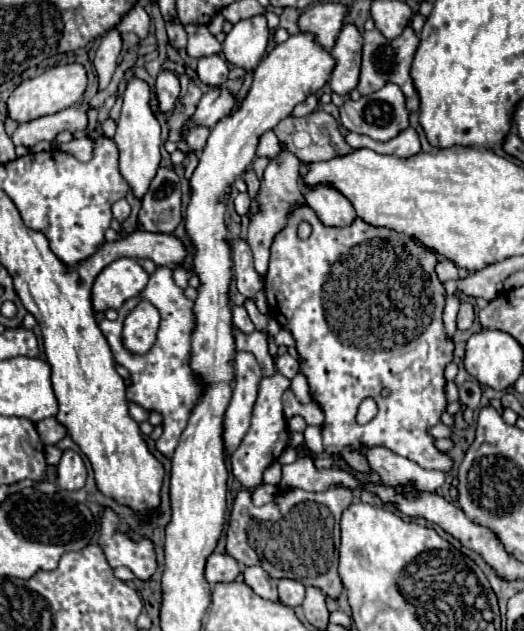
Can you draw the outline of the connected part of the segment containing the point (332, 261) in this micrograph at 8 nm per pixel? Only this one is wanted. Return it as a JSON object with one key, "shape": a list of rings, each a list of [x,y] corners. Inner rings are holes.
{"shape":[[[304,206],[304,208],[298,208],[290,214],[288,218],[288,224],[282,232],[276,234],[274,242],[272,242],[272,248],[270,248],[270,266],[268,266],[268,272],[264,276],[264,292],[266,292],[266,298],[268,298],[268,310],[270,310],[270,316],[276,318],[280,322],[282,328],[290,330],[294,340],[296,340],[296,352],[300,356],[300,374],[306,376],[308,380],[308,386],[310,386],[310,392],[312,392],[312,400],[322,408],[324,412],[324,424],[322,424],[322,438],[324,438],[324,450],[326,454],[336,454],[340,456],[348,466],[350,470],[354,472],[370,472],[370,466],[368,466],[368,458],[366,458],[366,450],[372,448],[372,446],[384,446],[388,450],[392,450],[394,454],[398,456],[404,456],[412,462],[416,462],[418,466],[426,468],[426,470],[440,470],[440,472],[450,472],[454,462],[448,454],[440,452],[436,446],[434,446],[434,438],[430,436],[430,428],[436,426],[440,422],[440,416],[442,412],[446,410],[448,402],[446,402],[446,380],[444,380],[444,368],[448,362],[452,362],[454,358],[454,342],[448,338],[446,330],[444,330],[444,324],[442,324],[442,310],[444,310],[444,286],[442,282],[436,278],[436,272],[434,272],[434,266],[436,266],[436,254],[430,252],[428,248],[422,248],[420,244],[416,244],[416,252],[406,252],[406,242],[408,242],[408,236],[400,234],[400,232],[394,232],[390,228],[374,228],[374,226],[368,226],[366,222],[362,222],[360,218],[356,218],[356,222],[352,226],[346,226],[346,228],[328,228],[324,226],[314,210],[310,206]],[[300,222],[308,222],[312,226],[312,234],[308,236],[306,242],[302,242],[298,238],[298,226]],[[382,388],[388,388],[390,390],[390,396],[388,398],[382,398],[380,392]],[[364,398],[374,398],[376,404],[378,404],[378,414],[364,426],[360,426],[356,422],[356,410],[358,410],[358,404],[364,400]]]}

